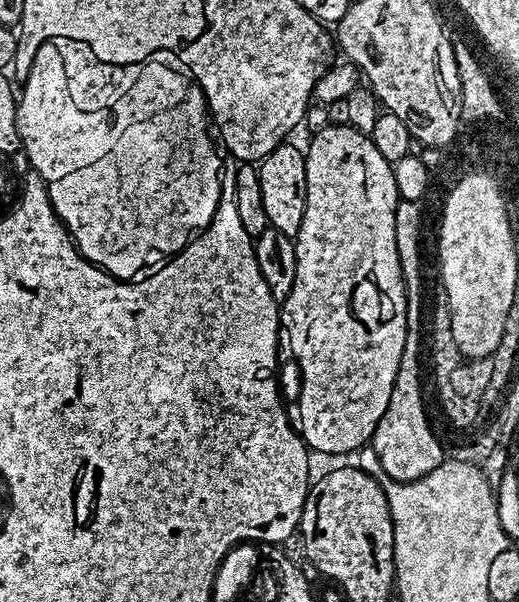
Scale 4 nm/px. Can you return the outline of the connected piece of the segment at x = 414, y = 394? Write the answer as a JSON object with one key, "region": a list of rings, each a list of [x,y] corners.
{"region":[[[408,346],[400,358],[400,370],[396,382],[392,382],[392,398],[388,398],[388,410],[374,431],[372,449],[378,455],[378,464],[391,480],[419,480],[444,462],[442,444],[430,429],[426,417],[426,400],[422,397],[422,364],[414,346]]]}

